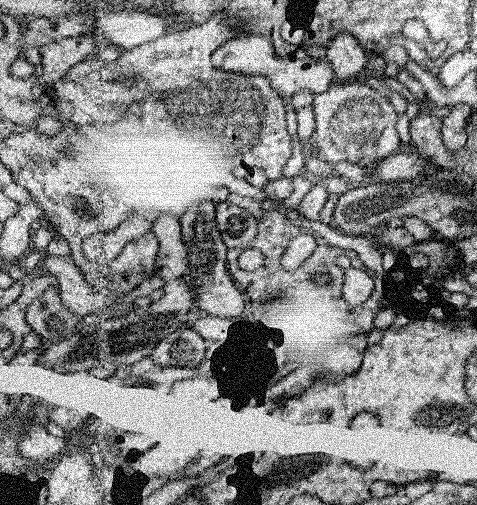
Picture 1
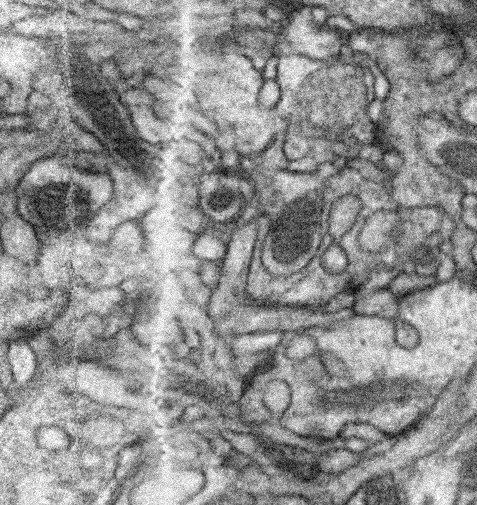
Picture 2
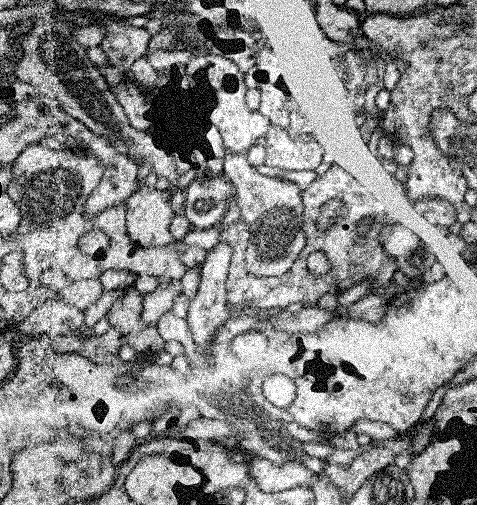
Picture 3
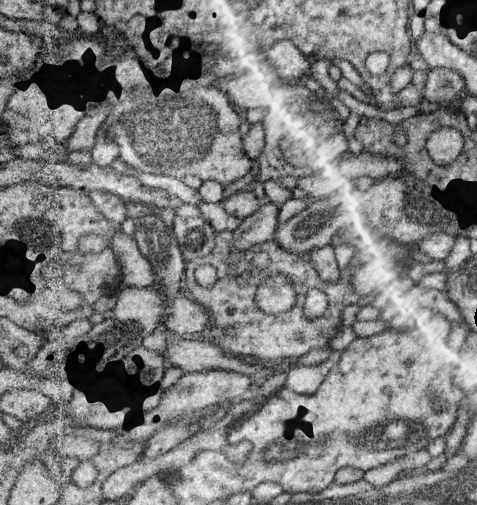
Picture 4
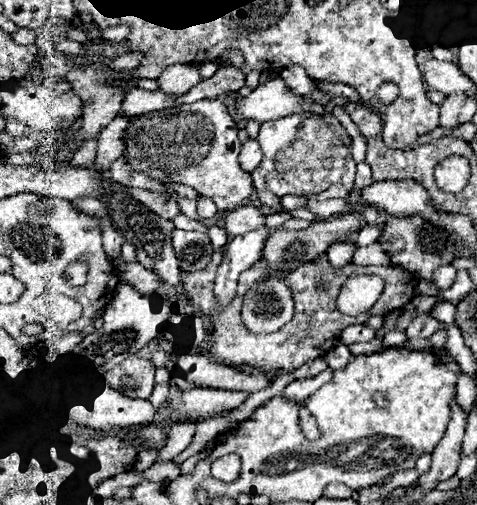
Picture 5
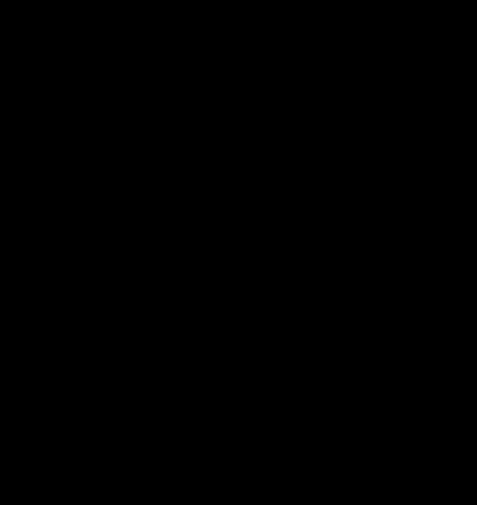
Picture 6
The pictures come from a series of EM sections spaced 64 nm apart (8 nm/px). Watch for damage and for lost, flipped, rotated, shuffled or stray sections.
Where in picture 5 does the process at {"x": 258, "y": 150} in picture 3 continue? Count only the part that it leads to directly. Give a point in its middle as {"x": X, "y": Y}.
{"x": 243, "y": 220}

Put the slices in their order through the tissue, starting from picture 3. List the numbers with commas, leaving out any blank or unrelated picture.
3, 2, 5, 4, 1

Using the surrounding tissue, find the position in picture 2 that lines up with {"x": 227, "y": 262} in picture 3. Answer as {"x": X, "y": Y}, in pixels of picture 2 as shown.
{"x": 248, "y": 256}

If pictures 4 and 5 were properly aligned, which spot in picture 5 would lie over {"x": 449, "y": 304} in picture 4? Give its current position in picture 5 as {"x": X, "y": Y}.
{"x": 450, "y": 334}

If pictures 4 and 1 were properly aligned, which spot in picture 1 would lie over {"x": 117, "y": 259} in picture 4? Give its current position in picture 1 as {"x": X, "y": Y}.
{"x": 163, "y": 244}

